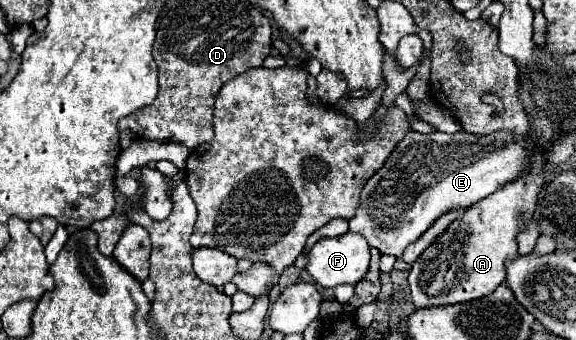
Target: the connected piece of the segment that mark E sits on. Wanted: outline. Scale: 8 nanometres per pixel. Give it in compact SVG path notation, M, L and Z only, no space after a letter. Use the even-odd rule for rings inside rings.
M410 130L384 166L364 184L350 230L364 236L370 248L400 258L404 248L422 236L440 216L466 208L508 180L518 178L526 166L524 140L526 134L514 138L512 132L504 130L486 136L472 136L464 130L456 134L420 134Z

